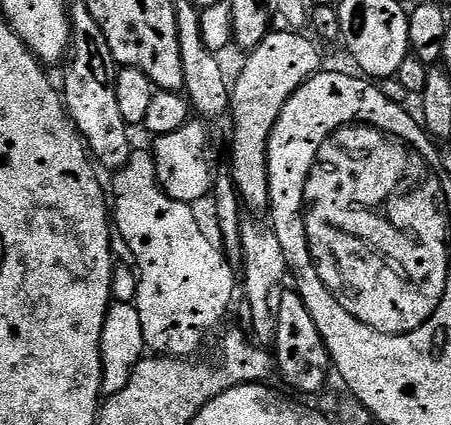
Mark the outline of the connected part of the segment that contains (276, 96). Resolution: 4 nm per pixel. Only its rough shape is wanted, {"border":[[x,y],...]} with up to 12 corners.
{"border":[[299,31],[268,32],[230,86],[229,168],[240,202],[268,208],[267,141],[321,69]]}

